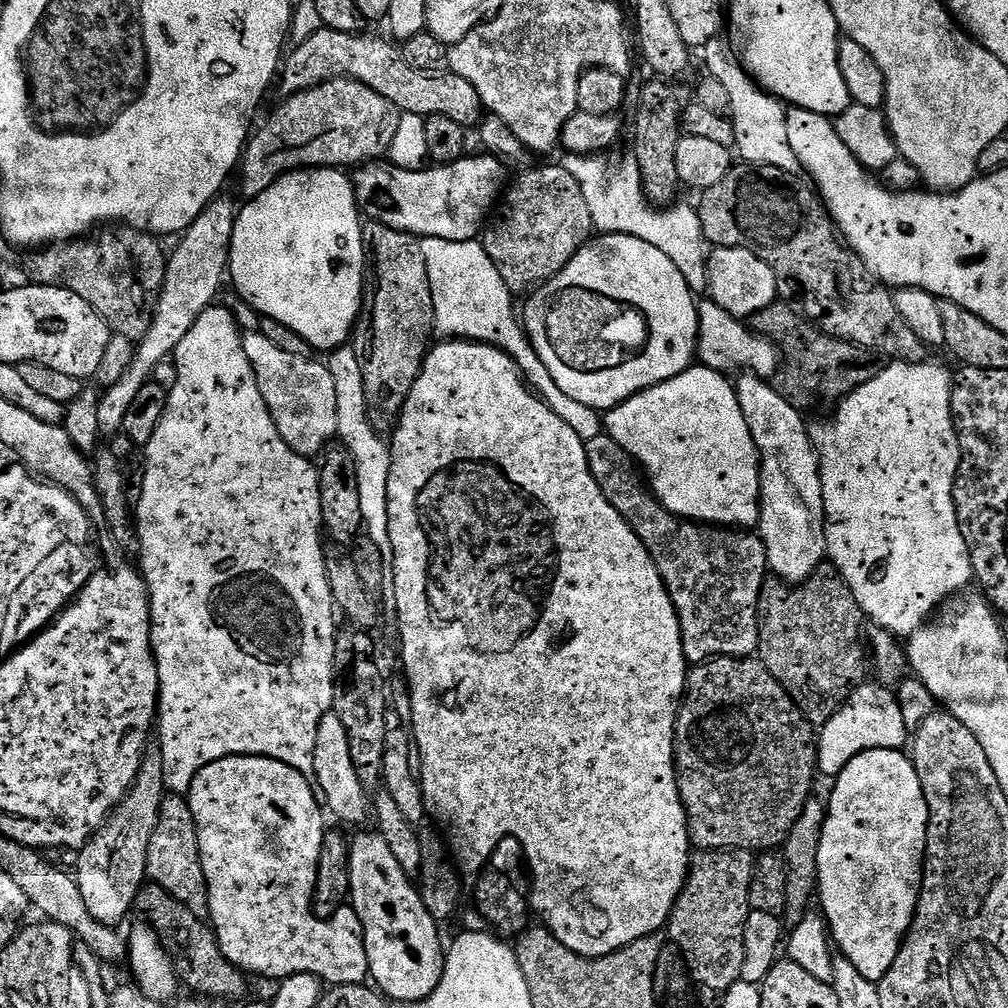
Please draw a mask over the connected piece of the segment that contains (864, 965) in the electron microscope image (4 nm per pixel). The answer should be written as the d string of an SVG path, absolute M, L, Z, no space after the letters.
M866 750L858 754L835 777L832 788L832 797L826 800L826 815L824 829L822 830L822 846L818 846L818 862L816 863L816 883L818 885L819 911L827 921L827 930L830 940L838 949L839 955L845 956L854 964L858 974L862 978L879 982L894 966L894 958L898 958L900 947L904 944L904 938L908 935L912 920L916 916L916 907L920 897L920 886L924 882L924 851L926 850L926 838L928 837L928 807L926 806L926 794L922 790L922 782L918 782L918 770L913 766L911 759L900 750Z

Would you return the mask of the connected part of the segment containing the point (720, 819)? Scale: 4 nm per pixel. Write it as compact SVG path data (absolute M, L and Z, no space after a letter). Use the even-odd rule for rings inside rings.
M718 656L715 660L706 660L689 671L688 686L684 689L684 699L680 712L676 715L676 781L684 809L688 815L688 838L691 847L696 850L713 852L719 848L741 848L753 854L763 854L779 849L786 842L794 822L802 814L806 802L813 795L812 779L817 779L816 742L818 736L814 726L798 710L798 706L786 694L786 690L772 677L770 670L756 658L737 658Z

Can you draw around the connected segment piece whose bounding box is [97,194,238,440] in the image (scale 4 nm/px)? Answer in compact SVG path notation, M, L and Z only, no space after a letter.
M221 194L208 203L206 210L202 210L202 214L198 214L198 218L194 218L190 227L175 241L176 249L170 252L166 260L164 284L154 300L152 321L144 337L136 344L136 360L114 386L101 393L97 419L103 439L111 440L123 431L126 413L130 410L135 395L153 377L156 366L175 353L178 342L190 334L190 326L198 322L207 308L217 303L216 295L224 280L226 284L226 273L230 268L237 215L238 204L227 194Z

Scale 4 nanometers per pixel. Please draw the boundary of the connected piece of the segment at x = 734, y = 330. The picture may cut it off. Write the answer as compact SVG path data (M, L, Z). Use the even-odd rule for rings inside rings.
M711 298L699 301L700 334L696 345L696 356L705 368L712 368L715 372L732 374L735 368L744 368L745 373L754 376L771 378L776 375L781 362L781 355L777 345L767 336L758 336L743 319L722 310ZM704 300L704 301L703 301Z

